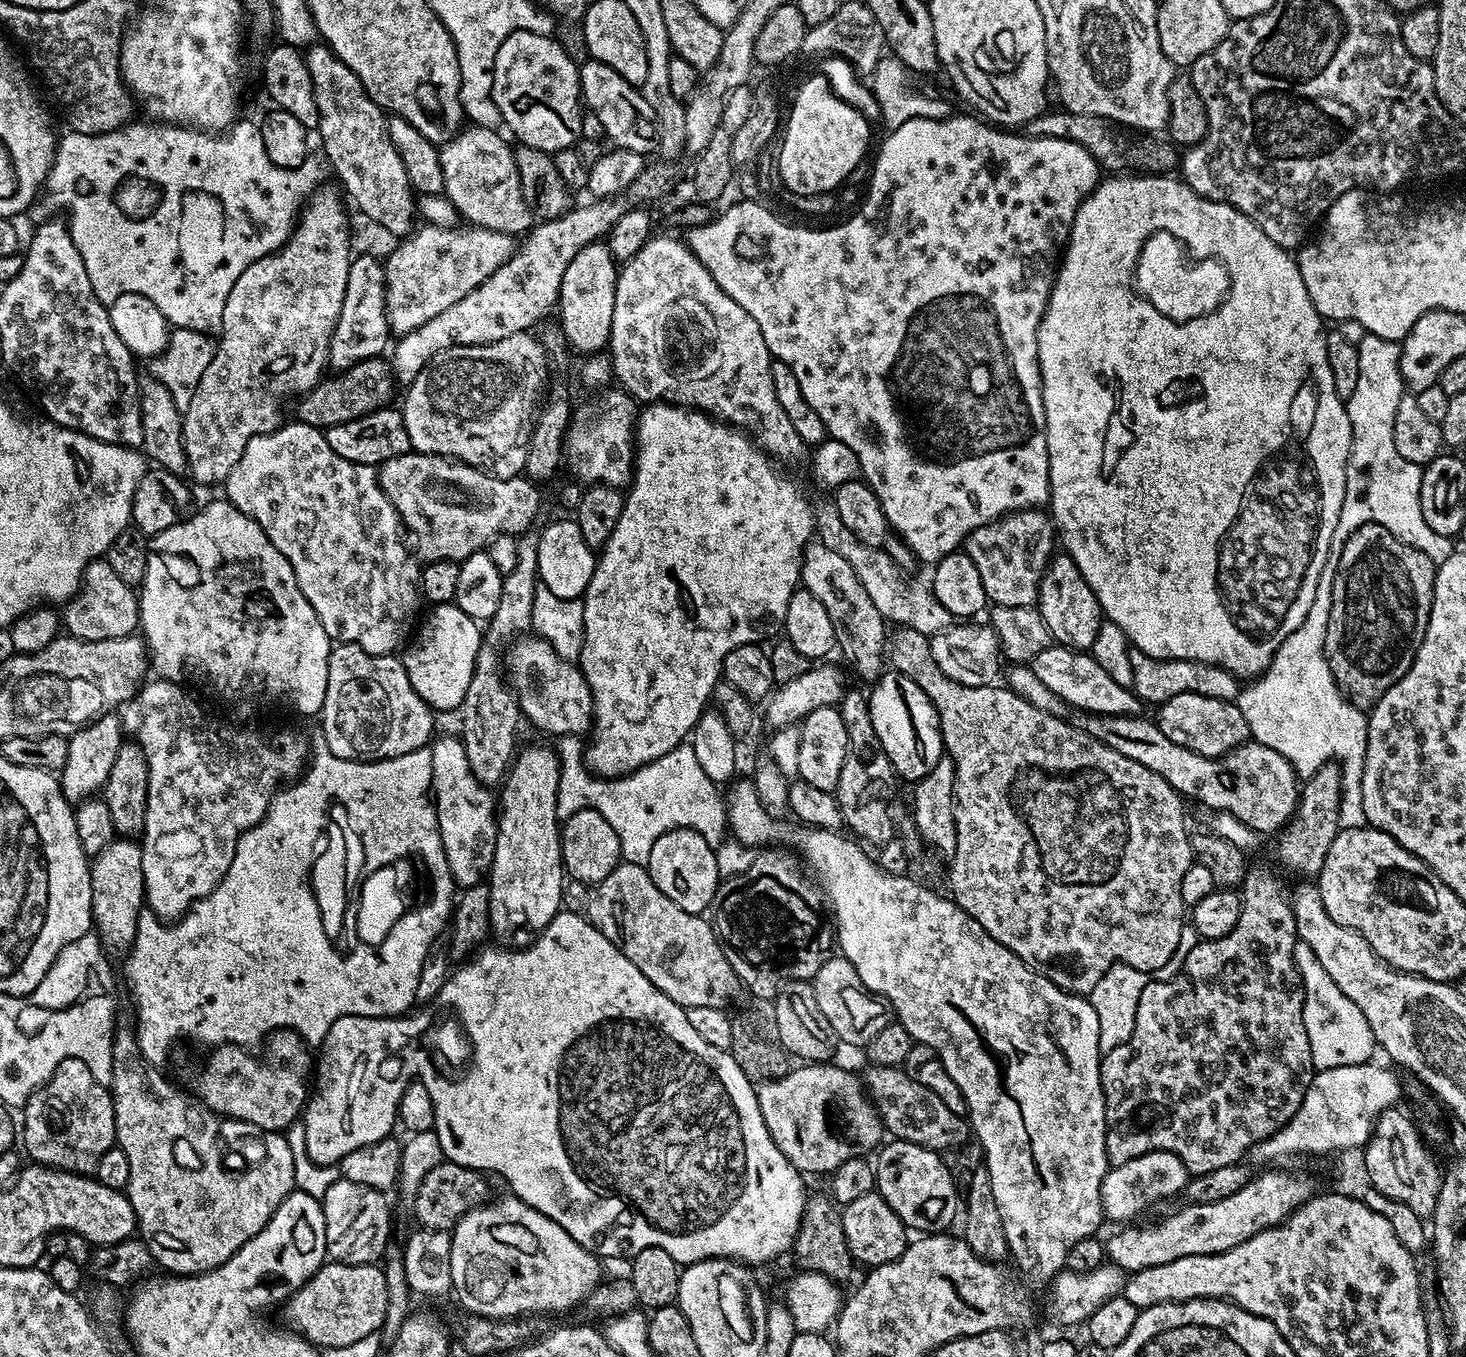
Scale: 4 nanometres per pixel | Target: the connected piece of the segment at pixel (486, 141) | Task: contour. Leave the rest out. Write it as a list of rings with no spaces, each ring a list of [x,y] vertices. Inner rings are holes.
[[[468,126],[445,139],[440,148],[443,195],[454,204],[464,220],[468,219],[469,225],[507,232],[516,238],[533,227],[534,213],[522,194],[513,145],[508,145],[502,137],[500,132],[489,128]]]

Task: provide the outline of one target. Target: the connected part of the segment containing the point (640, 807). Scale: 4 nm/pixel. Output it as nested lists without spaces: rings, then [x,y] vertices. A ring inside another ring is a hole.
[[[563,737],[556,746],[557,756],[560,757],[560,774],[558,782],[558,802],[555,803],[556,816],[560,821],[566,821],[582,809],[597,810],[609,822],[618,834],[621,859],[625,863],[647,867],[650,850],[654,842],[662,834],[672,829],[688,828],[706,838],[706,844],[711,848],[718,848],[728,836],[727,805],[725,799],[719,796],[719,787],[706,776],[695,757],[691,743],[685,742],[672,751],[668,751],[662,758],[645,767],[636,769],[620,777],[601,777],[592,773],[584,762],[586,751],[581,737]]]

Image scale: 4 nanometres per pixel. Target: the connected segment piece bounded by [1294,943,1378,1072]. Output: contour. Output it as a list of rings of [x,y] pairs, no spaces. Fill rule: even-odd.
[[[1297,943],[1294,950],[1296,968],[1300,972],[1300,981],[1304,984],[1304,1009],[1302,1018],[1306,1026],[1306,1038],[1310,1042],[1310,1058],[1316,1072],[1331,1070],[1340,1066],[1358,1066],[1367,1064],[1378,1052],[1374,1034],[1370,1030],[1370,1022],[1366,1022],[1366,1014],[1338,990],[1334,978],[1326,974],[1322,962],[1310,950],[1310,946]]]

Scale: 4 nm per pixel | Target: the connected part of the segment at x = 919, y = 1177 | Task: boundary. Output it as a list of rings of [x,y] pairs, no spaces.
[[[892,1138],[875,1156],[875,1189],[898,1214],[899,1220],[906,1228],[914,1232],[918,1230],[917,1232],[922,1234],[938,1234],[949,1229],[946,1227],[956,1216],[960,1197],[956,1192],[954,1174],[944,1165],[945,1157],[941,1153],[932,1152],[914,1142]]]

